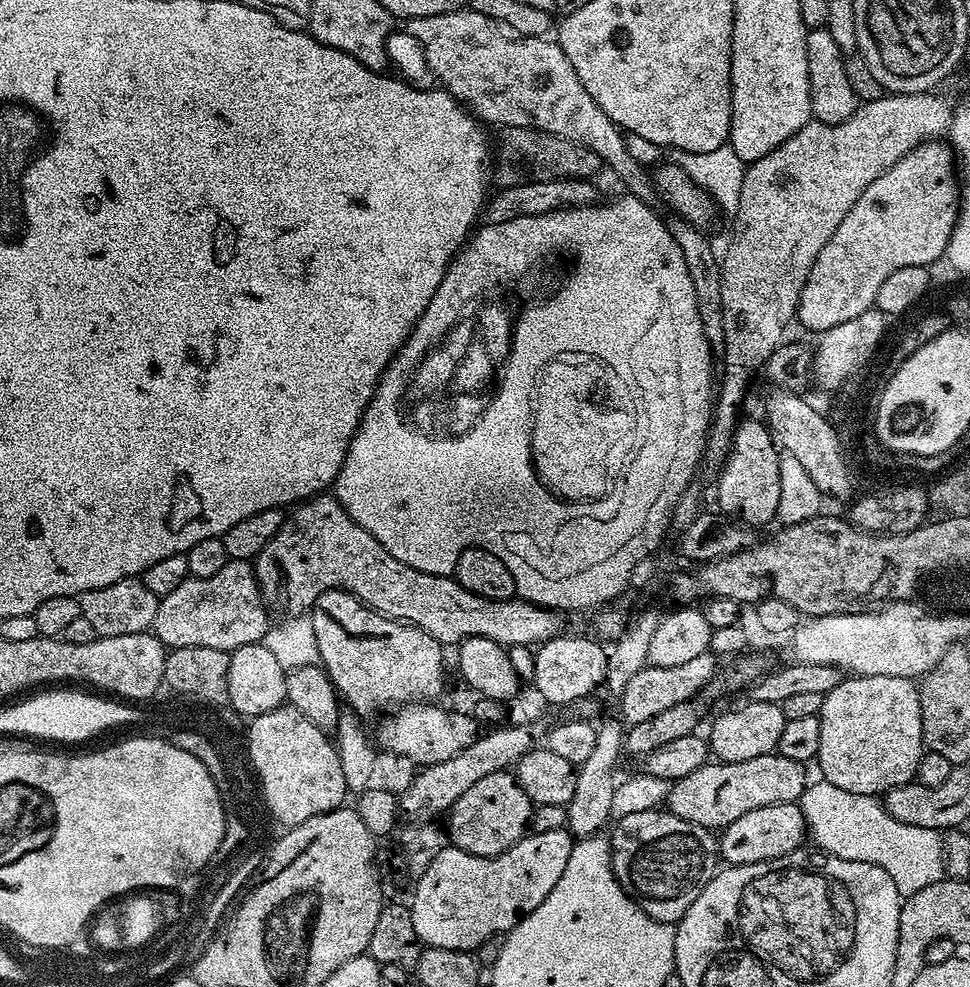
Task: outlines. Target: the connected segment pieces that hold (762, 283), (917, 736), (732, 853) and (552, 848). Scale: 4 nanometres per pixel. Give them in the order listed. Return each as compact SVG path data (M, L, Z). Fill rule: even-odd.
M935 91L885 94L885 96L878 98L874 102L861 103L857 107L856 112L850 114L850 118L846 118L846 122L823 124L821 120L813 118L809 120L806 126L802 126L802 130L798 130L790 138L786 138L786 142L782 142L782 146L770 150L770 154L751 161L745 167L744 177L742 178L742 198L738 198L738 210L731 217L732 241L729 242L728 249L725 250L724 254L722 252L722 263L720 265L722 318L725 319L725 350L722 355L724 373L718 376L718 391L714 396L714 413L711 419L711 425L708 428L707 442L702 459L703 463L708 463L713 470L719 469L724 461L728 459L732 451L732 434L736 431L736 426L742 419L740 407L744 404L744 391L752 384L752 375L755 372L759 373L763 369L766 361L770 358L772 351L780 347L782 341L785 339L784 327L788 323L793 323L796 320L796 308L800 305L800 295L806 286L806 278L810 278L810 270L814 266L814 262L818 258L822 246L826 246L826 242L830 242L834 230L838 230L838 226L842 226L842 218L846 218L846 214L850 214L854 202L858 202L858 198L862 198L866 186L870 186L870 182L874 182L874 178L878 178L883 172L890 170L890 166L894 166L894 162L898 162L903 156L910 154L910 150L914 150L920 144L927 141L943 137L943 132L945 135L951 129L952 113L954 111L953 105L951 103L948 105L942 97L936 95L937 93Z
M852 676L845 678L841 684L834 686L824 695L824 701L820 707L820 733L818 734L818 754L815 763L820 764L819 775L828 780L838 790L850 790L850 794L862 794L863 796L879 797L885 792L889 792L894 786L911 784L916 780L916 771L920 765L920 760L926 751L924 746L924 735L922 734L922 706L920 705L919 687L907 676Z
M799 803L762 806L758 810L750 810L750 814L742 814L738 822L730 822L728 827L719 833L718 856L728 866L766 862L797 851L803 845L800 843L804 836L806 840L804 812Z
M567 827L558 830L546 830L545 832L532 832L524 835L521 840L514 842L514 846L510 846L502 854L497 856L475 856L469 852L463 852L451 846L445 846L438 854L438 858L434 858L434 862L430 862L430 866L426 866L426 870L415 881L416 893L410 899L410 907L412 909L412 917L414 918L414 930L418 934L418 938L429 948L445 948L446 950L462 950L463 952L472 952L479 948L482 942L486 942L486 938L491 936L504 936L511 928L528 915L530 910L534 910L542 904L542 898L546 898L546 894L550 894L550 890L554 890L558 878L562 878L562 870L566 870L566 861L570 858L570 850L574 843L574 837Z

